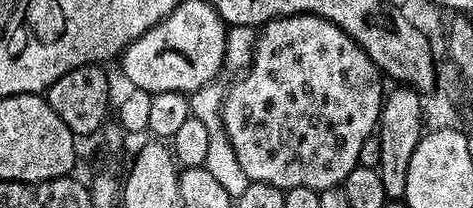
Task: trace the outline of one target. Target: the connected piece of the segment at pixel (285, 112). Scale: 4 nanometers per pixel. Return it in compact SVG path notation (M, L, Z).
M281 16L275 20L270 20L267 24L261 25L257 29L254 41L254 58L250 61L250 67L237 77L238 80L233 85L227 87L226 97L222 103L222 125L228 134L228 142L236 154L236 162L240 162L240 170L252 182L264 182L283 190L295 188L296 186L308 186L309 188L336 188L352 174L352 170L357 168L358 155L364 146L364 142L375 135L378 126L378 116L382 113L382 102L384 99L384 77L378 68L364 54L364 50L340 26L336 26L330 20L325 20L319 16Z

